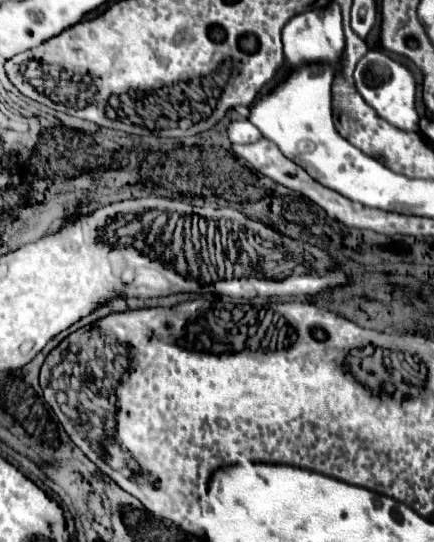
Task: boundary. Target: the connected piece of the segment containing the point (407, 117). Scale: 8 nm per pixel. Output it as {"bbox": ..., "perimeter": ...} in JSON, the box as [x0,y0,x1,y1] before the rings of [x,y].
{"bbox":[353,48,417,132],"perimeter":[[[373,48],[357,62],[353,78],[357,92],[369,106],[375,108],[377,114],[381,114],[381,118],[385,118],[389,124],[405,132],[417,132],[417,112],[415,112],[417,82],[413,72],[405,64],[391,60],[383,50]]]}

